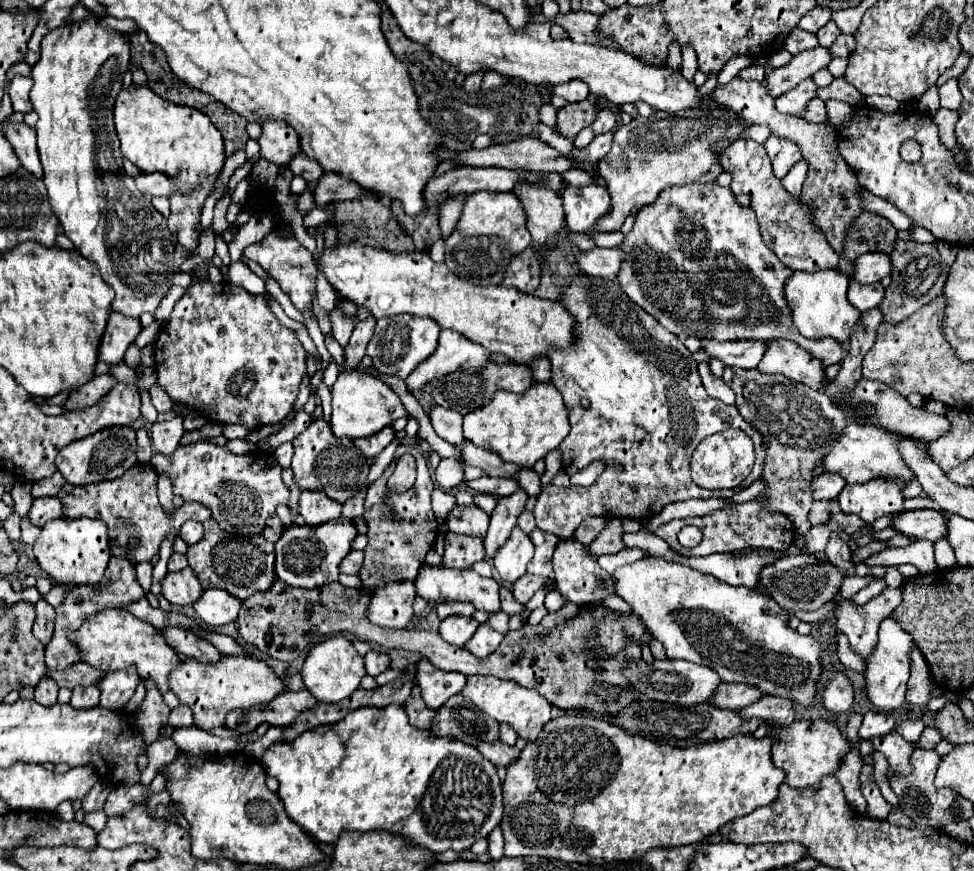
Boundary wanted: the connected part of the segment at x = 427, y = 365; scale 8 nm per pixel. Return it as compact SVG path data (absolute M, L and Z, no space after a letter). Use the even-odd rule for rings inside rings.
M443 329L435 353L411 371L405 385L409 391L419 391L433 379L441 379L457 369L481 369L487 357L489 353L477 343L469 341L457 331Z

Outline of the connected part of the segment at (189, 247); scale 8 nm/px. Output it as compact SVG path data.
M131 85L129 89L121 89L121 93L115 101L113 115L115 115L115 129L117 129L117 135L121 139L121 153L141 173L163 173L175 185L175 191L167 197L169 205L171 205L171 215L167 217L167 225L169 225L169 231L177 237L175 263L181 265L199 247L197 225L199 225L201 209L203 209L205 199L219 185L219 175L221 175L223 163L227 161L227 155L225 155L225 149L223 149L223 137L205 113L191 109L191 107L175 105L175 103L159 97L157 93L153 93L147 85L143 85L143 87Z

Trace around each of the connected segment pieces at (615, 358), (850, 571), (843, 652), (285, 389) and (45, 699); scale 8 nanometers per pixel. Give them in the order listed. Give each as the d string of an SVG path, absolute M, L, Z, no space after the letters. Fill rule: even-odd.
M585 275L565 287L561 301L569 307L577 321L575 347L569 347L567 351L549 351L547 355L551 361L553 383L569 405L571 431L561 443L563 465L567 475L573 475L591 465L593 461L603 461L605 471L589 487L543 487L533 509L535 523L541 531L559 535L559 539L569 539L575 527L591 515L605 519L651 519L653 515L661 513L665 505L675 501L719 497L721 493L713 493L693 483L689 463L695 447L705 437L729 427L739 427L747 431L755 445L757 461L749 479L743 481L743 487L751 485L761 477L765 461L761 435L739 415L737 407L725 405L719 399L707 395L697 373L697 363L691 359L689 349L673 333L661 327L647 311L635 305L623 293L619 283L603 283L603 279L591 279ZM583 397L589 399L589 407L581 407Z
M835 533L831 535L829 543L827 543L827 559L841 571L845 571L847 577L857 577L855 575L855 561L853 561L853 553L847 547L847 543L843 543Z
M843 633L837 635L837 655L839 655L839 661L841 661L847 669L853 669L853 671L857 671L857 673L865 673L865 663L863 663L863 659L859 659L859 657L851 651L849 641L847 641L847 637L845 637Z
M193 277L185 295L175 303L171 319L161 325L155 341L157 381L175 403L195 409L209 421L221 425L235 423L249 431L279 423L293 409L299 383L307 373L305 355L297 335L279 323L265 297L253 295L229 281L211 283L209 279L199 277Z
M45 677L35 687L35 701L41 703L41 705L53 705L53 703L57 703L57 689L59 689L57 683L53 683L53 679Z

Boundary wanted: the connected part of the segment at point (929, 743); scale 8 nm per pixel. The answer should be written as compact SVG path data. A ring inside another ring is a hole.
M925 727L925 731L923 731L921 737L919 737L919 745L921 745L923 749L935 749L941 739L943 739L943 737L941 737L941 731L939 731L937 727Z

